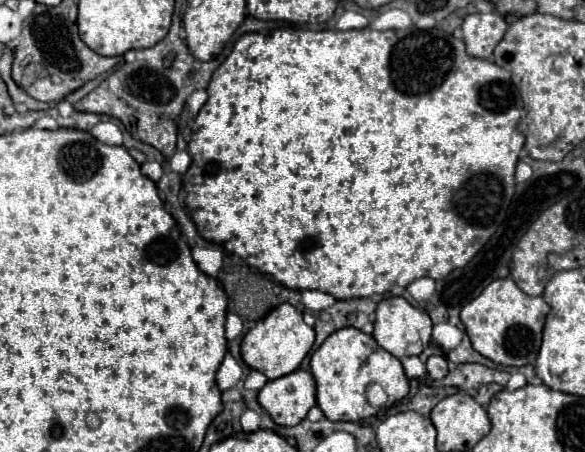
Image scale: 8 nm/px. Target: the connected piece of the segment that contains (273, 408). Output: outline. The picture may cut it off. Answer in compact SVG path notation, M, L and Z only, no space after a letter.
M295 370L277 380L269 380L259 390L259 404L281 426L299 424L315 402L315 378L307 370Z

